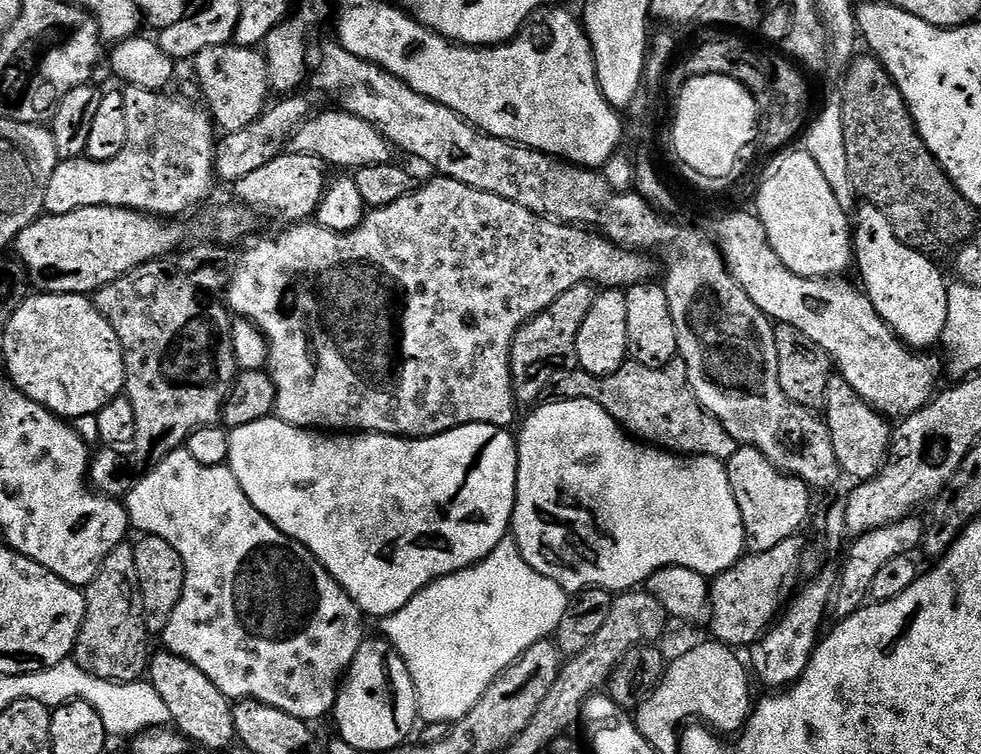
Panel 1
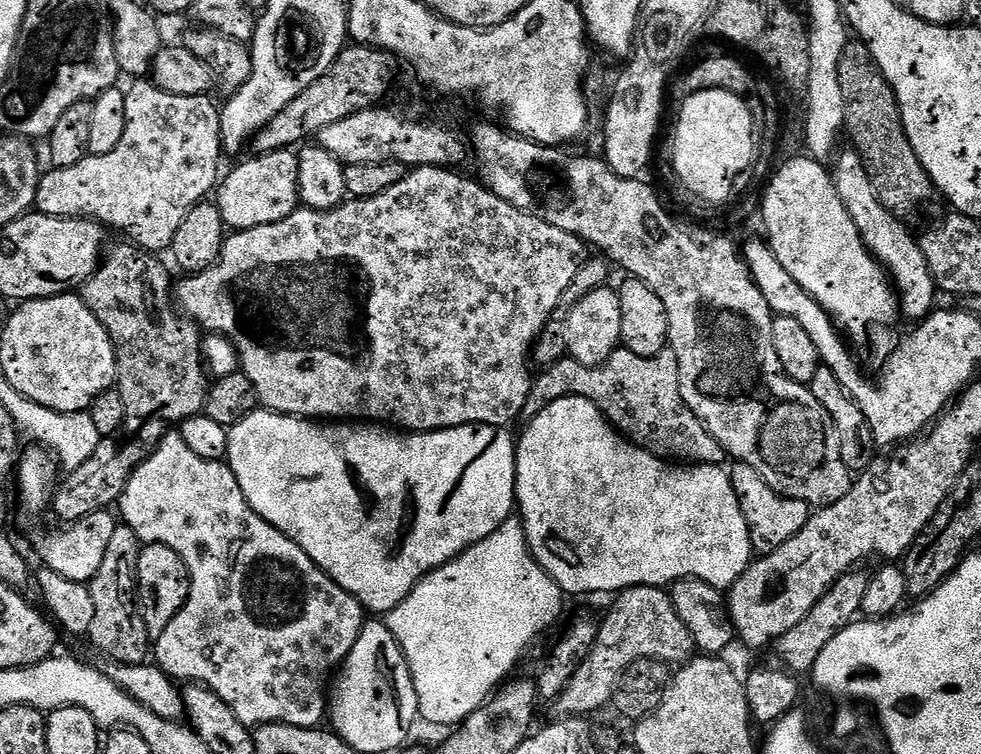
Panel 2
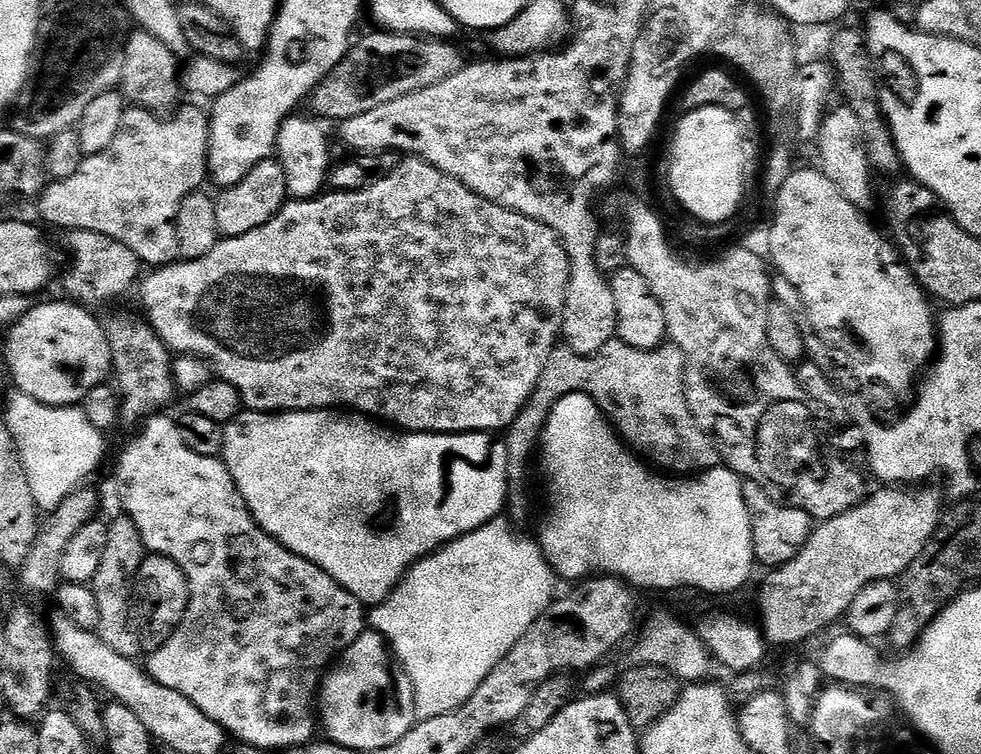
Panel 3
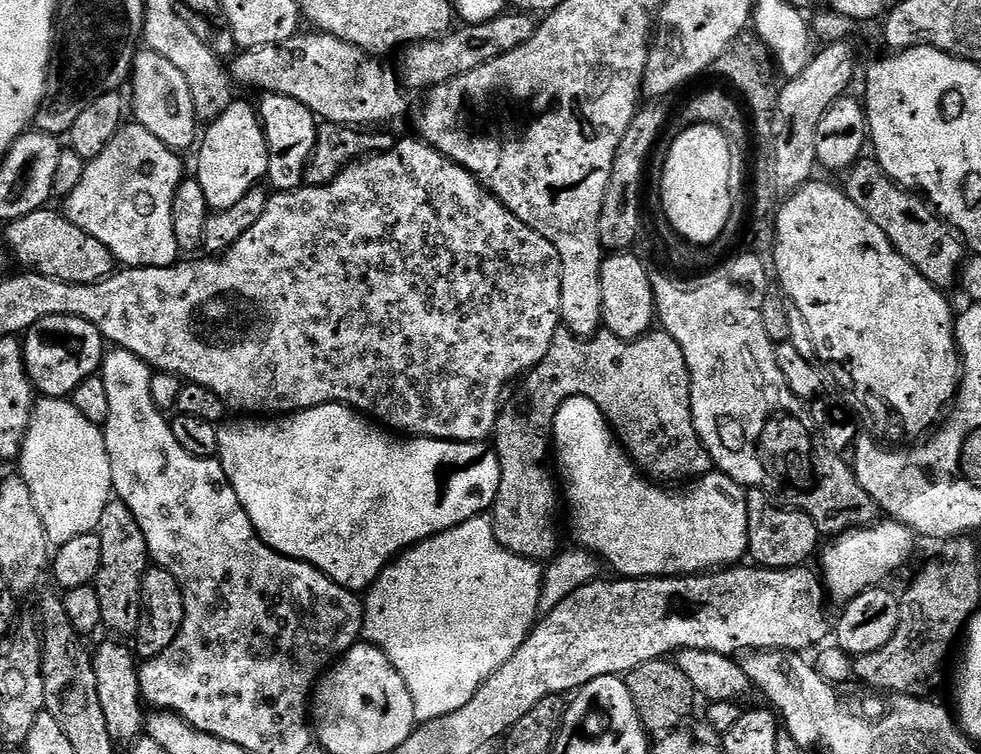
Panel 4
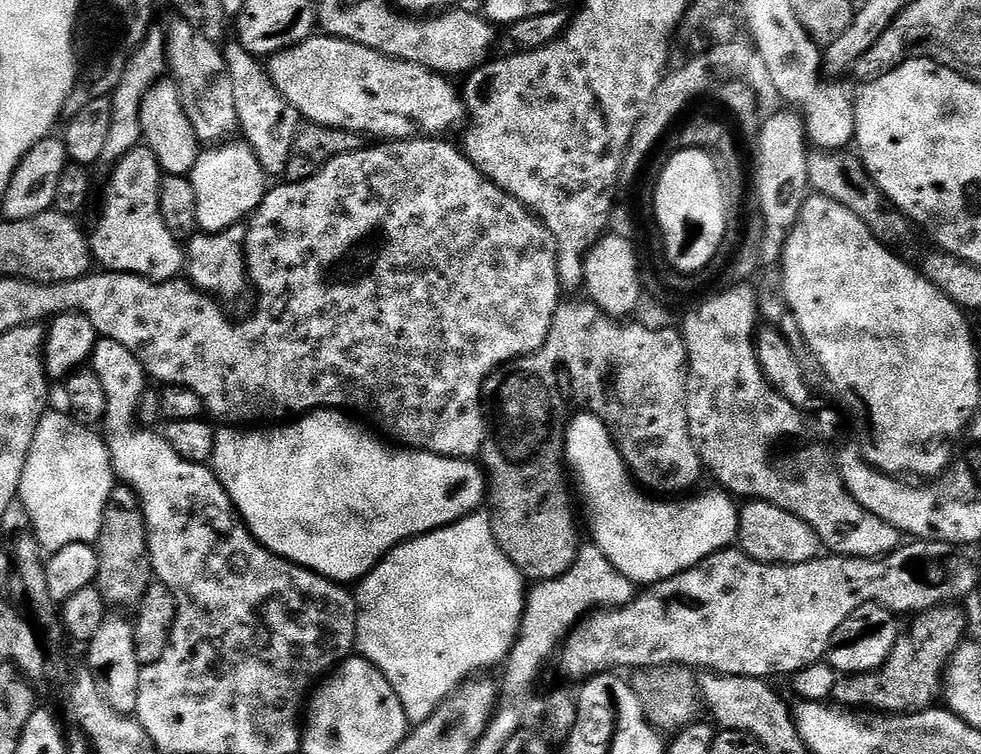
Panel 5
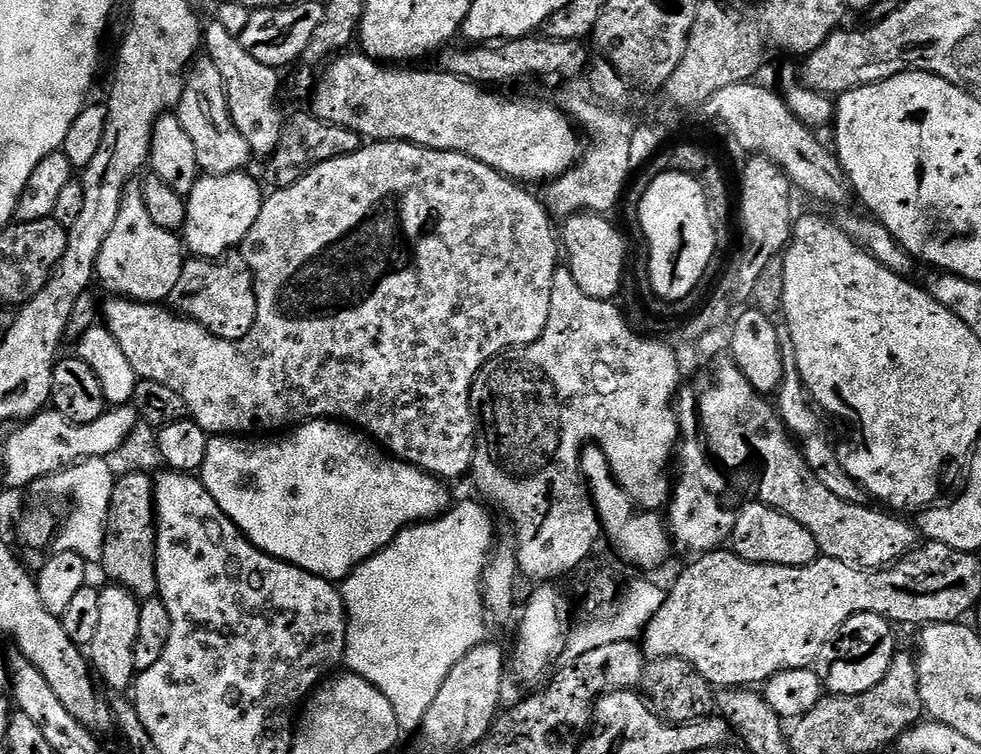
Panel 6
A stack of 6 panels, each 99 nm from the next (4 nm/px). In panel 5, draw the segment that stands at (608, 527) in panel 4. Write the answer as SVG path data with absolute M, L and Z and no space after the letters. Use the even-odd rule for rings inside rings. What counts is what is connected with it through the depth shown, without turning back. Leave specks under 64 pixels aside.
M590 411L577 413L564 432L562 452L575 491L577 488L584 499L588 528L592 531L590 540L633 584L660 584L737 543L740 508L729 493L715 490L687 498L653 498L638 487L605 424Z

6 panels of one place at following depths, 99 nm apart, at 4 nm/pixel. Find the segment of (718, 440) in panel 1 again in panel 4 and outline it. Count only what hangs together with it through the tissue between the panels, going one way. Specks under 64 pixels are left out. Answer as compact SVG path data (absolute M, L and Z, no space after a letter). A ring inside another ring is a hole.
M561 326L554 334L554 342L544 361L519 381L520 389L503 401L500 417L496 419L494 447L500 463L500 485L490 515L492 529L501 546L522 558L537 562L551 561L561 551L560 536L556 533L558 480L554 475L549 453L547 456L544 452L536 452L536 440L549 439L557 410L562 406L562 402L569 400L571 396L585 396L600 407L602 414L612 425L617 440L631 456L632 463L649 477L660 482L688 482L693 478L707 476L713 471L710 454L704 449L704 443L696 433L692 421L691 381L686 358L678 342L674 342L674 338L663 330L653 330L640 340L623 340L607 330L581 338Z

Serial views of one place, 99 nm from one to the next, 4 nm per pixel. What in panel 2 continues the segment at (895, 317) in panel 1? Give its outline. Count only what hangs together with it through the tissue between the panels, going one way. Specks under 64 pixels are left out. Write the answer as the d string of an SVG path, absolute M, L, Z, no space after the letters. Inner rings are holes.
M845 148L844 153L841 151L835 157L830 168L832 181L838 190L838 198L842 198L842 206L846 206L850 218L854 218L854 226L858 226L862 242L888 273L899 297L899 311L905 317L908 315L913 322L919 322L937 307L938 289L928 269L926 258L914 232L912 236L911 230L904 225L905 221L896 213L886 210L886 206L882 206L882 198L878 198L878 190L874 190L874 182L870 182L866 166L855 148Z

